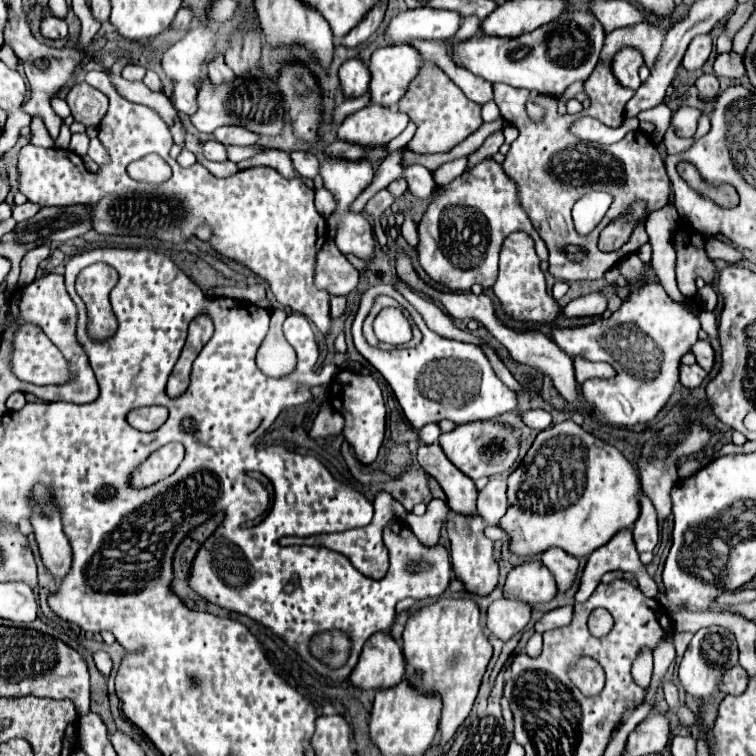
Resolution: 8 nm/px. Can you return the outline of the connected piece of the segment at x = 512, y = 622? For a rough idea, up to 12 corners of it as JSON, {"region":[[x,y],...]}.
{"region":[[500,598],[488,606],[488,630],[504,642],[530,622],[526,602]]}

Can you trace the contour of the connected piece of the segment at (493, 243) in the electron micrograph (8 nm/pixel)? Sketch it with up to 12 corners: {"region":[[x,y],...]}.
{"region":[[492,158],[440,186],[418,260],[450,290],[494,286],[498,254],[528,232],[548,248]]}

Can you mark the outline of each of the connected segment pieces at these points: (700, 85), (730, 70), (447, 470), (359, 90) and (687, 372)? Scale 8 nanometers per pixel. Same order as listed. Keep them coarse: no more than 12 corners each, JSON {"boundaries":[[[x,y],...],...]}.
{"boundaries":[[[702,74],[696,80],[700,96],[706,100],[720,92],[714,74]],[[736,52],[716,56],[716,76],[740,78],[746,74],[744,56]],[[422,444],[418,462],[454,512],[476,512],[474,482],[440,444]],[[362,58],[340,66],[340,84],[348,98],[370,86],[370,68]],[[698,364],[680,366],[680,382],[698,388],[706,370]]]}

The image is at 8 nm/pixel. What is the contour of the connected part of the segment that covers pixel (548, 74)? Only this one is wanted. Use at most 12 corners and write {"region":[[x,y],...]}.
{"region":[[566,12],[452,58],[488,82],[560,96],[590,78],[604,28]]}

